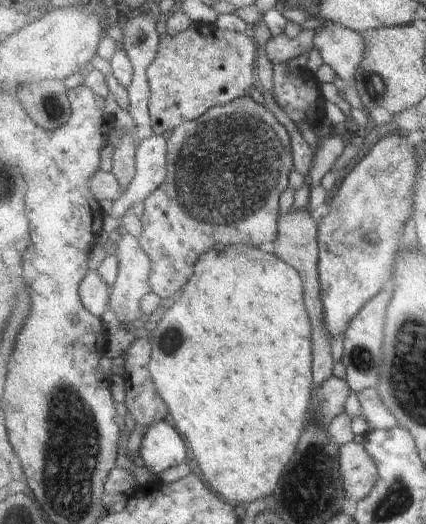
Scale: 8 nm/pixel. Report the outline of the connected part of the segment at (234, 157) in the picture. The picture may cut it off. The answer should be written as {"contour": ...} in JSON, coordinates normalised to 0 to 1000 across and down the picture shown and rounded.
{"contour":[[[587,183],[561,185],[545,198],[507,202],[469,227],[441,231],[441,235],[430,235],[415,242],[397,261],[397,332],[392,344],[371,361],[362,361],[338,382],[340,399],[333,408],[338,441],[329,448],[329,464],[357,492],[359,559],[380,571],[420,567],[439,548],[439,540],[458,527],[460,506],[469,492],[479,483],[498,479],[502,473],[528,473],[533,468],[563,468],[566,464],[608,473],[636,473],[657,460],[657,376],[681,357],[681,330],[690,326],[690,319],[695,319],[690,315],[690,277],[685,277],[681,250],[667,242],[667,231],[657,231],[657,223],[648,223],[648,216],[638,216],[638,208],[631,208],[627,198],[615,200],[610,193],[599,193]]]}

